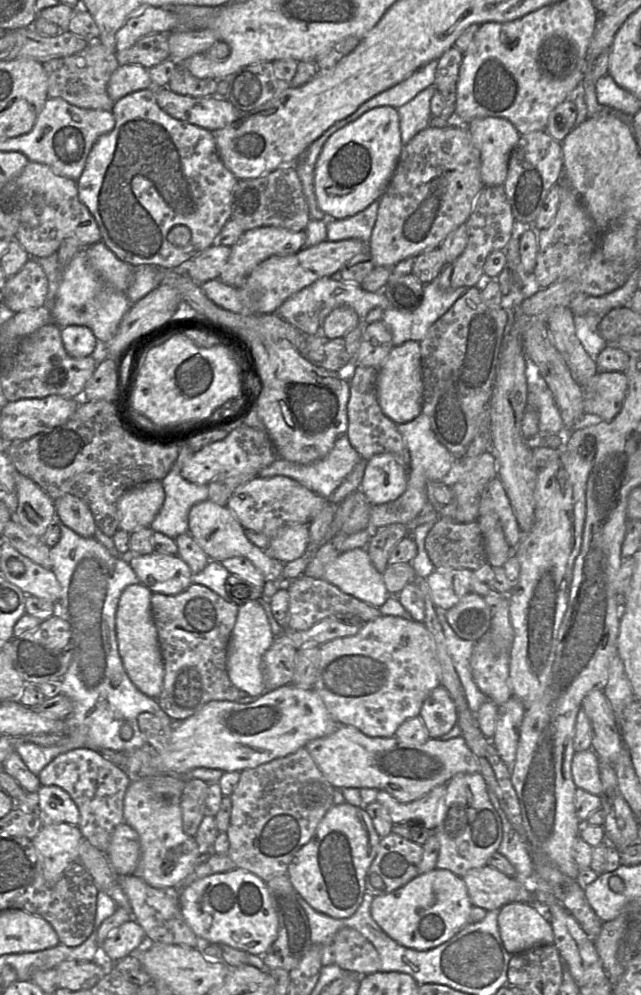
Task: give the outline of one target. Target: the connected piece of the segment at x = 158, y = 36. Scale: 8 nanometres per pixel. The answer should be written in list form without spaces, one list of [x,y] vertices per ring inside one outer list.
[[[151,33],[138,39],[130,48],[116,54],[119,65],[141,64],[151,68],[169,58],[167,33]]]

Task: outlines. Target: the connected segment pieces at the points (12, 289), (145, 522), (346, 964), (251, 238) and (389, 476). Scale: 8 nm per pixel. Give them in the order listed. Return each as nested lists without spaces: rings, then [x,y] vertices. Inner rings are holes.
[[[32,257],[15,275],[7,278],[3,303],[14,313],[44,306],[48,292],[47,276]]]
[[[161,481],[140,484],[125,492],[117,502],[119,529],[133,533],[151,527],[165,499]]]
[[[353,928],[336,932],[331,950],[334,963],[346,973],[366,976],[381,970],[381,960],[373,944]]]
[[[266,226],[245,231],[239,240],[231,247],[227,264],[218,279],[223,283],[240,288],[244,285],[252,270],[271,256],[288,256],[300,251],[304,247],[306,232],[290,231],[284,228]]]
[[[376,454],[366,461],[360,491],[373,505],[395,501],[405,491],[408,471],[389,454]]]

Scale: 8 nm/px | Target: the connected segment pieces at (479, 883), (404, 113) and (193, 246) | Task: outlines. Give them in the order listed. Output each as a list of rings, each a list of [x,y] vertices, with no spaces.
[[[491,866],[471,869],[462,879],[473,906],[486,911],[501,909],[513,902],[532,903],[529,887]]]
[[[434,86],[428,87],[397,109],[403,146],[430,125],[432,118],[430,101],[436,91]]]
[[[153,88],[138,90],[119,99],[114,103],[112,114],[115,118],[115,127],[112,131],[97,139],[87,157],[84,170],[77,180],[79,199],[95,218],[101,232],[101,242],[105,243],[118,259],[132,267],[147,264],[165,269],[175,269],[213,245],[215,238],[230,219],[234,190],[239,180],[224,166],[213,133],[188,122],[175,119],[164,112],[157,104]]]

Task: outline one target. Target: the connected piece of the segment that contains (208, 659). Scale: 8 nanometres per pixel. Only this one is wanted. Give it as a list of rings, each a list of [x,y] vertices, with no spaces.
[[[191,584],[180,594],[167,596],[152,593],[151,614],[156,626],[164,663],[163,688],[157,702],[173,721],[184,721],[210,701],[237,701],[240,690],[229,679],[226,670],[227,649],[238,615],[238,606],[226,601],[208,587]]]

